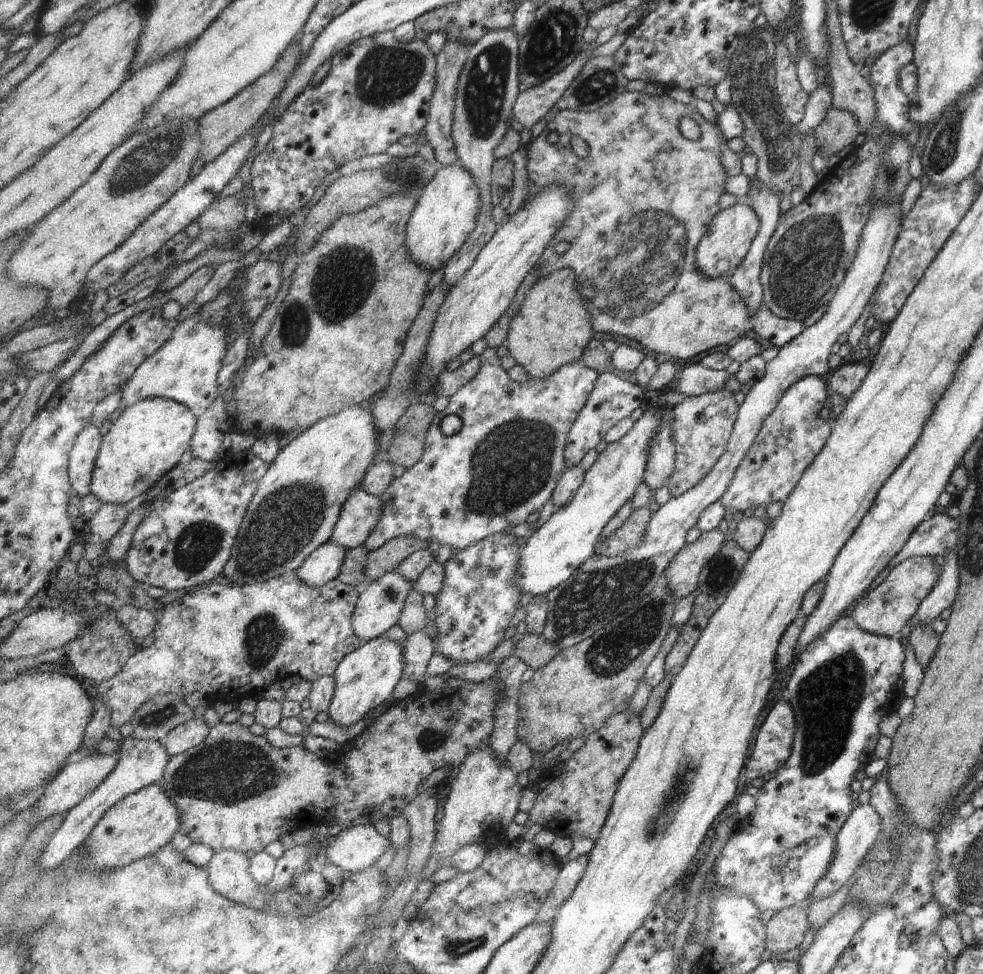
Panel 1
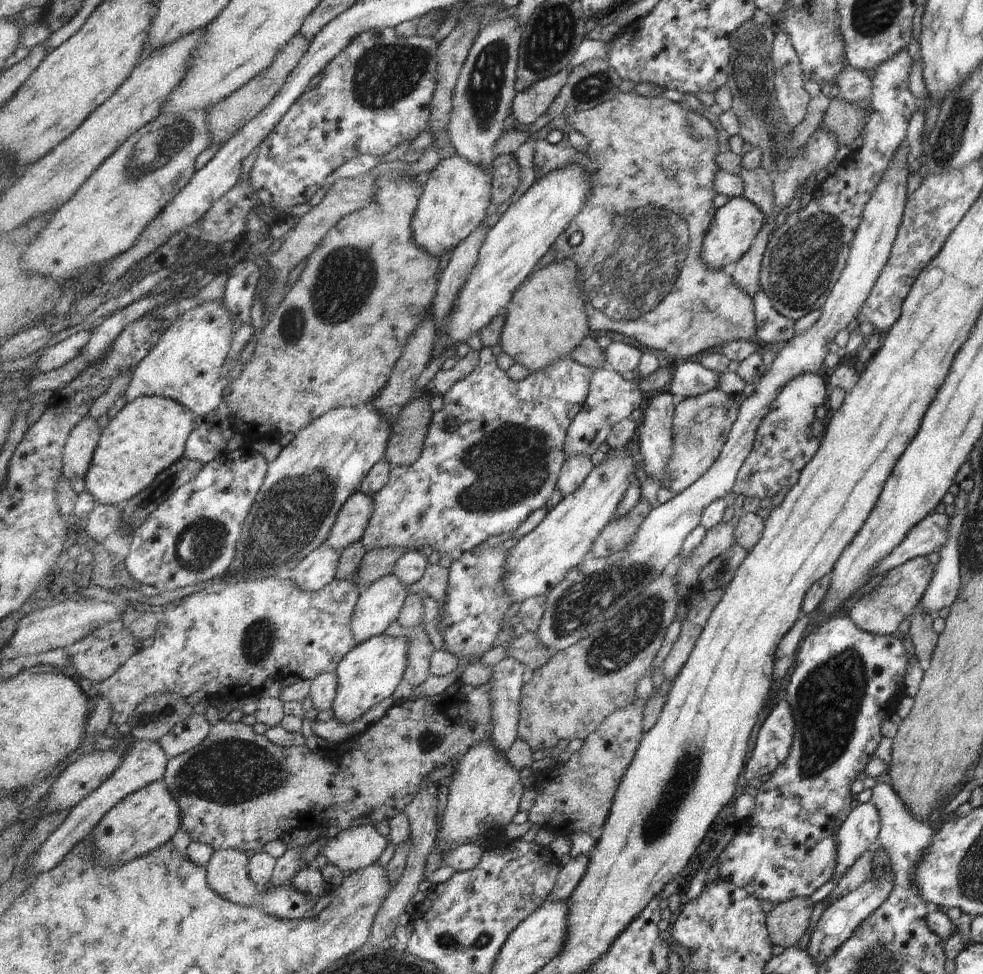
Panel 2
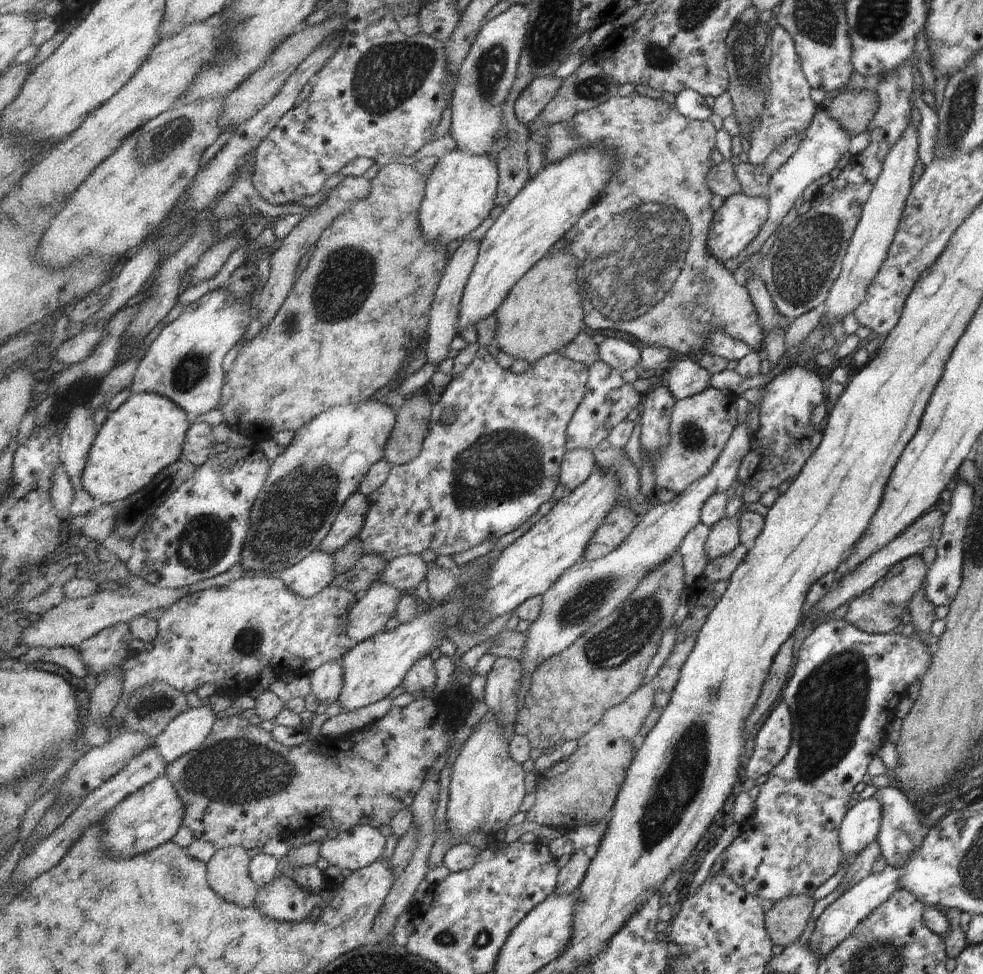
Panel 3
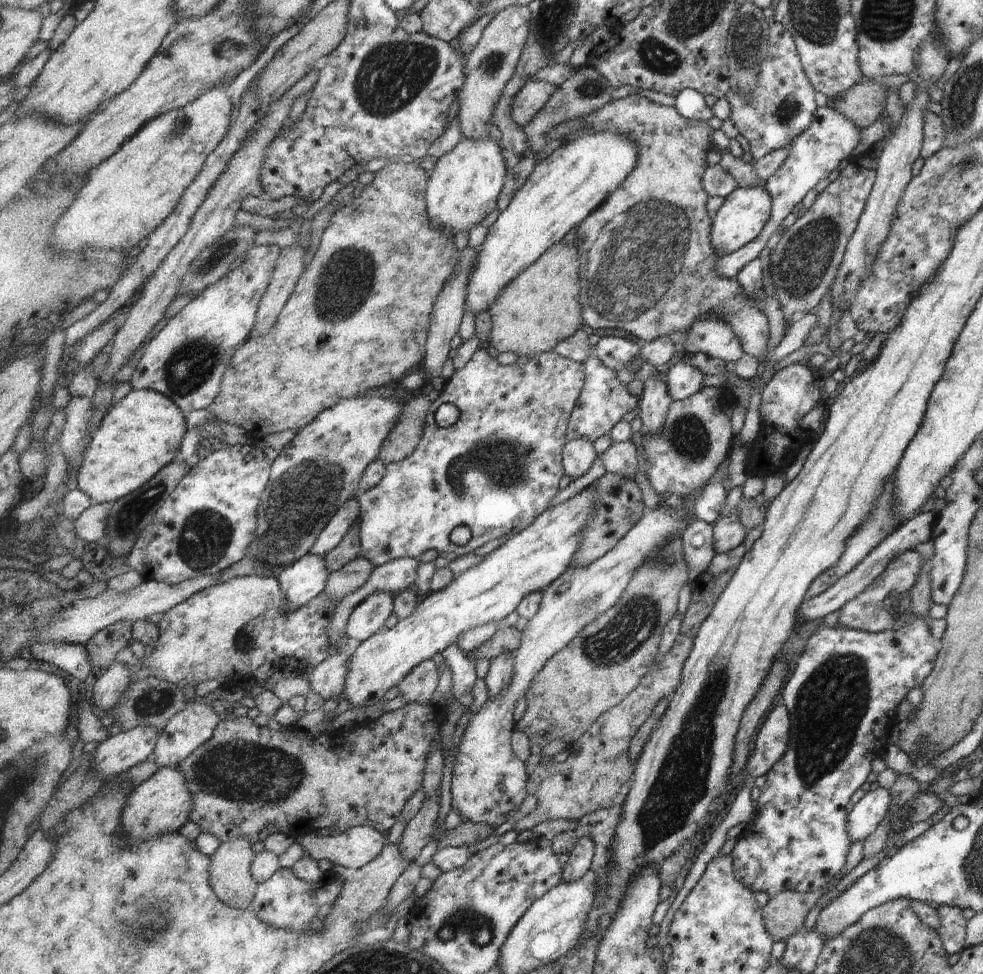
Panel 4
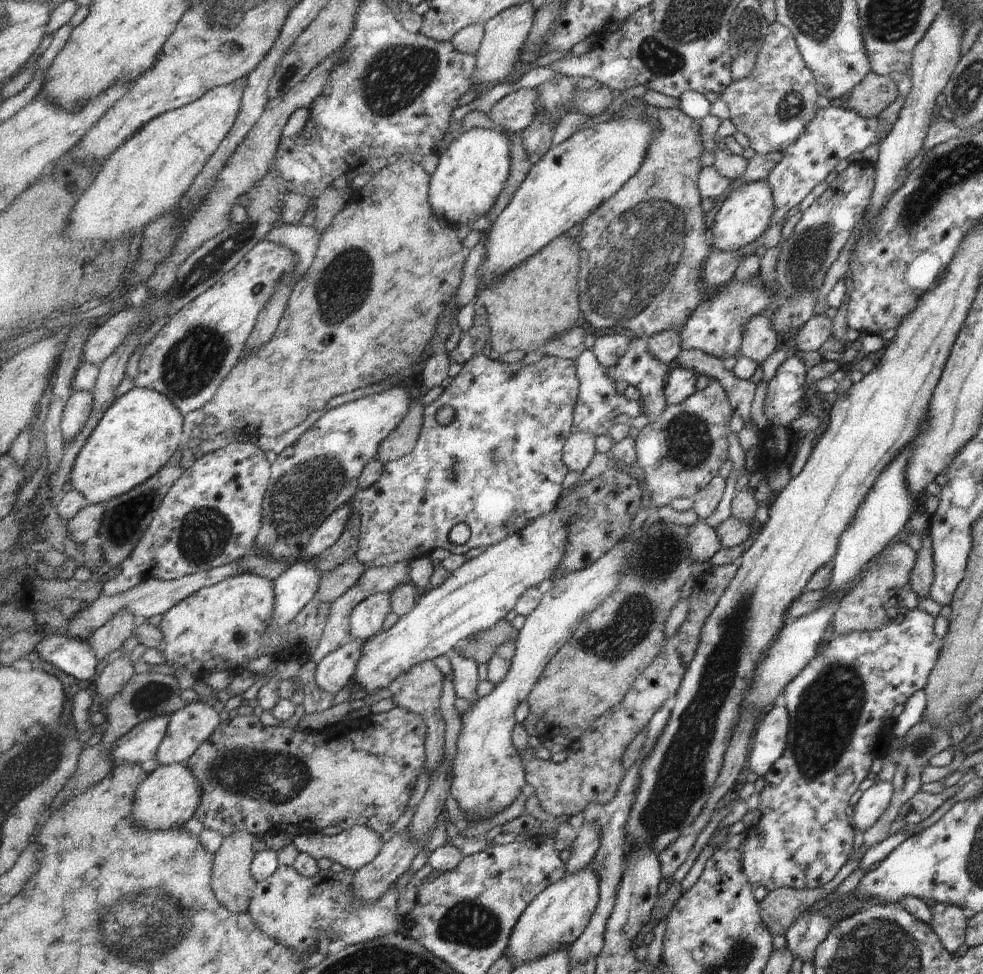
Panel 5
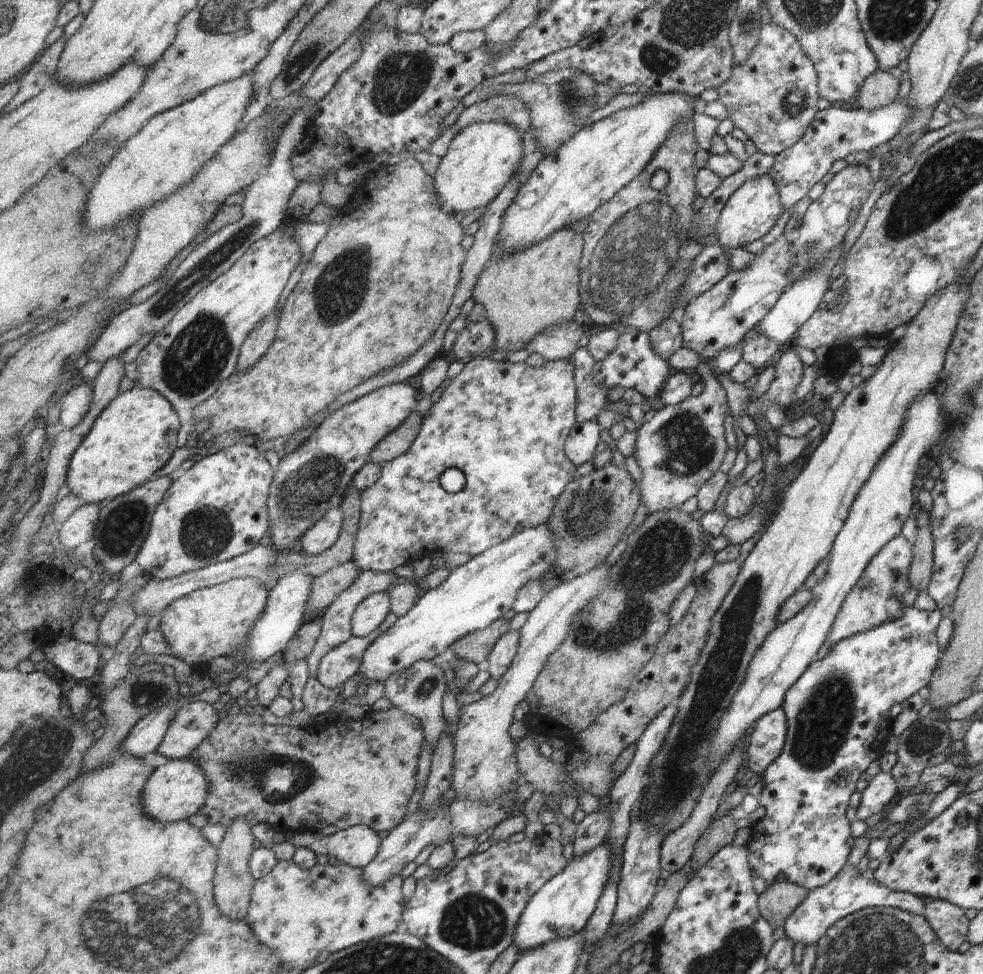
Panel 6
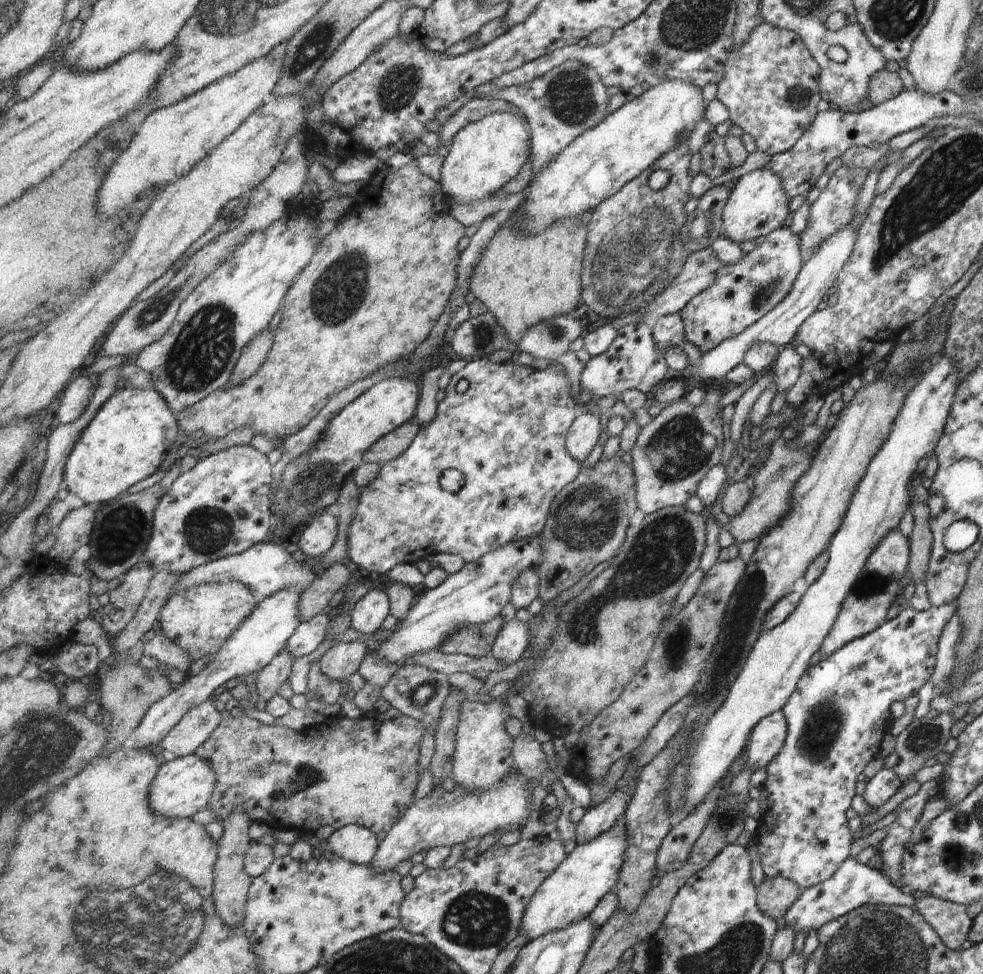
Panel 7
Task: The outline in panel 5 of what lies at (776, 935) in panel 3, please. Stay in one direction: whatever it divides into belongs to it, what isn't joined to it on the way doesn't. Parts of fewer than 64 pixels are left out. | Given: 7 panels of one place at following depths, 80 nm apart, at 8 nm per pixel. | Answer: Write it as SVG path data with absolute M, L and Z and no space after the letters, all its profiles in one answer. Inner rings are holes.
M862 844L858 852L853 851L839 872L823 886L803 890L781 887L767 891L763 900L759 902L759 908L770 935L784 935L799 915L807 912L813 904L833 892L837 885L857 868L865 850L866 846Z

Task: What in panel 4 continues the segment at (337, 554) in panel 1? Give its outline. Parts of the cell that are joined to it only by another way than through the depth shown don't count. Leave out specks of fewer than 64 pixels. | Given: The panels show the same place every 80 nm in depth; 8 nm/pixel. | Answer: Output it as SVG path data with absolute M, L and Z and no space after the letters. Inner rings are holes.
M309 553L301 560L279 570L278 581L290 609L301 608L326 590L330 568L321 555Z

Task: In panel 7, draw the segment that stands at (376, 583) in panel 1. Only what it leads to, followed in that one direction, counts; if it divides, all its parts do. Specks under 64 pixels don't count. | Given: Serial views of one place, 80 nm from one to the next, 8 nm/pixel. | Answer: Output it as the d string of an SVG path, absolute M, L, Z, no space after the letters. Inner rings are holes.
M373 588L355 605L351 615L351 624L359 632L375 635L387 616L391 614L392 608L388 592Z

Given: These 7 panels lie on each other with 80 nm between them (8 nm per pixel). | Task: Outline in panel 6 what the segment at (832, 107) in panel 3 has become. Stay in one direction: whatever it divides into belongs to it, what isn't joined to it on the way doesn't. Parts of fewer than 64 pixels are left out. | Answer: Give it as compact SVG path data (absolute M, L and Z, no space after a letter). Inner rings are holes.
M877 69L863 80L851 105L868 111L882 109L897 100L897 94L899 80Z

